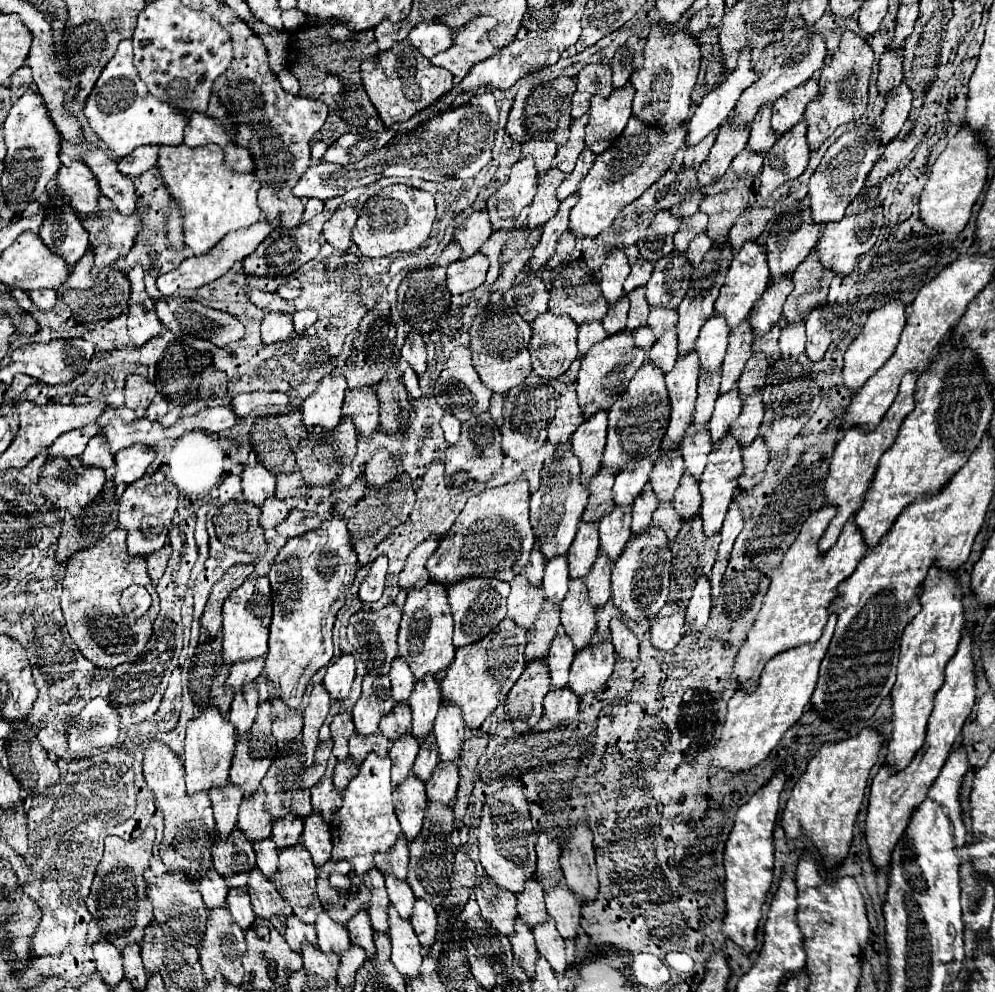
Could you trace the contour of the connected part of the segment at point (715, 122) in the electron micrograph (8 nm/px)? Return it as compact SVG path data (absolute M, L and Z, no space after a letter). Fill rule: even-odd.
M745 48L737 62L737 68L701 100L693 116L687 120L685 146L695 146L709 132L723 126L727 118L731 118L731 110L735 108L735 102L739 100L743 90L751 82L755 82L755 78L757 76L751 66L751 48Z

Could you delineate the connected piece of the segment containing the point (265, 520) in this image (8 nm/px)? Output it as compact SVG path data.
M271 498L271 502L267 502L263 508L261 508L261 520L259 520L259 524L261 524L261 528L263 530L273 530L273 528L277 528L287 516L289 516L289 508L287 508L287 504L283 502L283 500L279 500L279 498Z

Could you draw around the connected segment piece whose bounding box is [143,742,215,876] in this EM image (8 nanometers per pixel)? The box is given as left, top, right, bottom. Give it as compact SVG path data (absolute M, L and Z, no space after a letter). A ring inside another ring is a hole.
M151 742L145 750L143 760L143 776L149 788L155 794L155 804L163 812L165 820L165 836L159 846L159 856L169 872L183 872L185 876L195 876L211 870L211 848L215 844L215 824L211 814L211 800L207 794L199 794L199 798L187 798L185 792L185 776L183 766L163 742Z

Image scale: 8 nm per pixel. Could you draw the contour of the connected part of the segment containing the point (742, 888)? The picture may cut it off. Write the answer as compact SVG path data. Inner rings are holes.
M777 768L773 778L761 786L747 804L743 804L735 814L733 830L725 844L725 904L727 916L723 922L723 932L735 944L749 954L755 948L755 932L763 914L763 904L773 880L773 830L779 810L779 796L785 786L785 770Z

